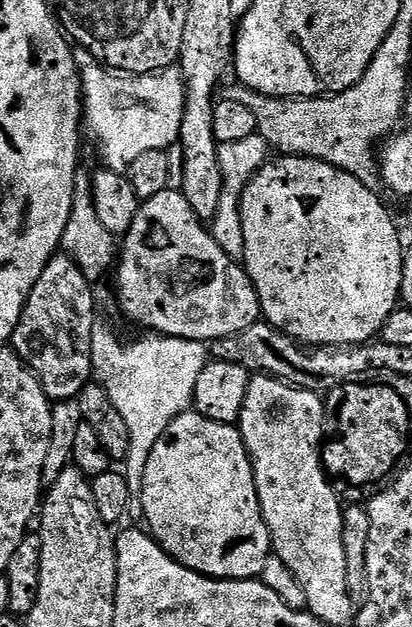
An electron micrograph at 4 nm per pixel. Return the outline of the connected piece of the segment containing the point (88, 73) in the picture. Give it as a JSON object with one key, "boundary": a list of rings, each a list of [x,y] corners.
{"boundary":[[[90,66],[81,71],[81,115],[99,146],[106,170],[126,173],[137,157],[178,144],[183,116],[183,75],[178,66],[151,75],[124,75]]]}

